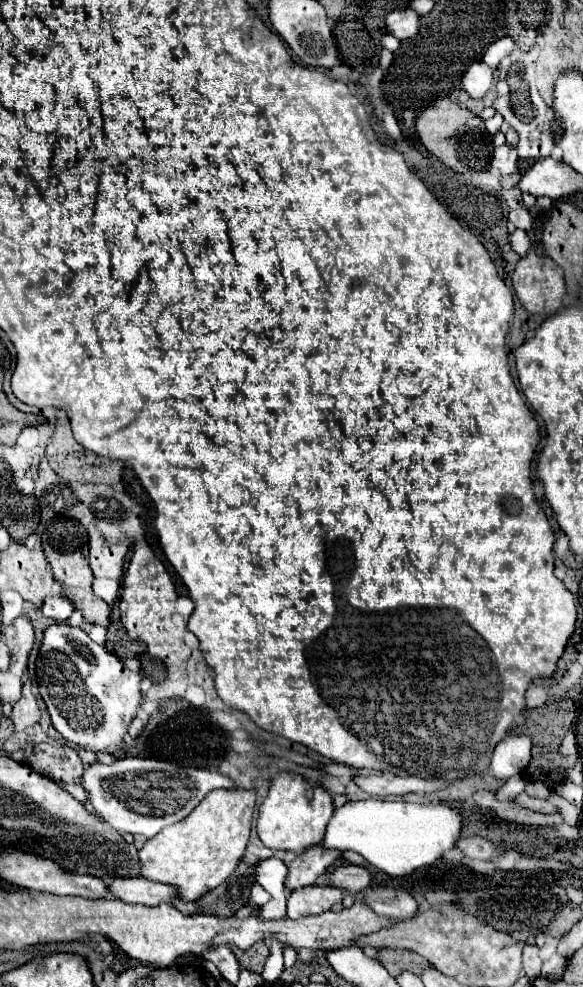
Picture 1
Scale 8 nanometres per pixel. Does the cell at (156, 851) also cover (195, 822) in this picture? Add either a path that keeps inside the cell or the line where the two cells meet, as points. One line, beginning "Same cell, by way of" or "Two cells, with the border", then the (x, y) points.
Same cell, by way of (175, 837)

